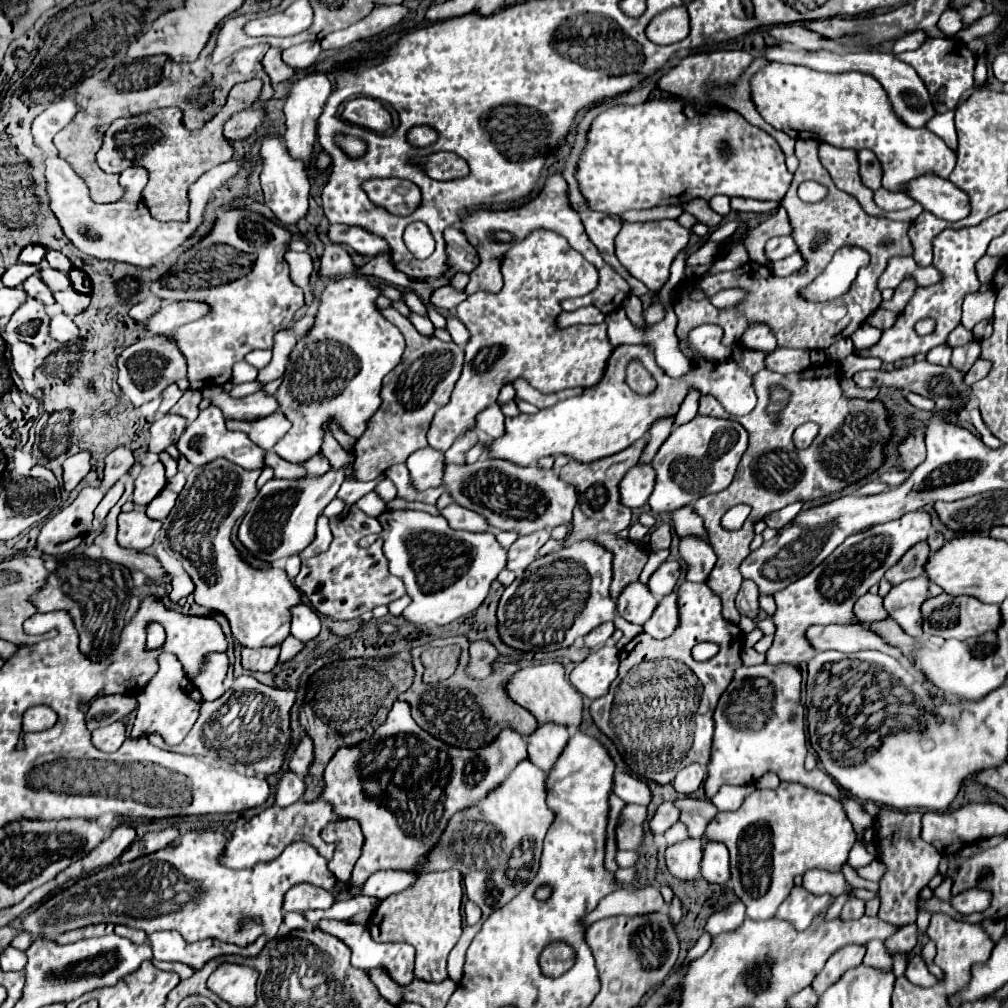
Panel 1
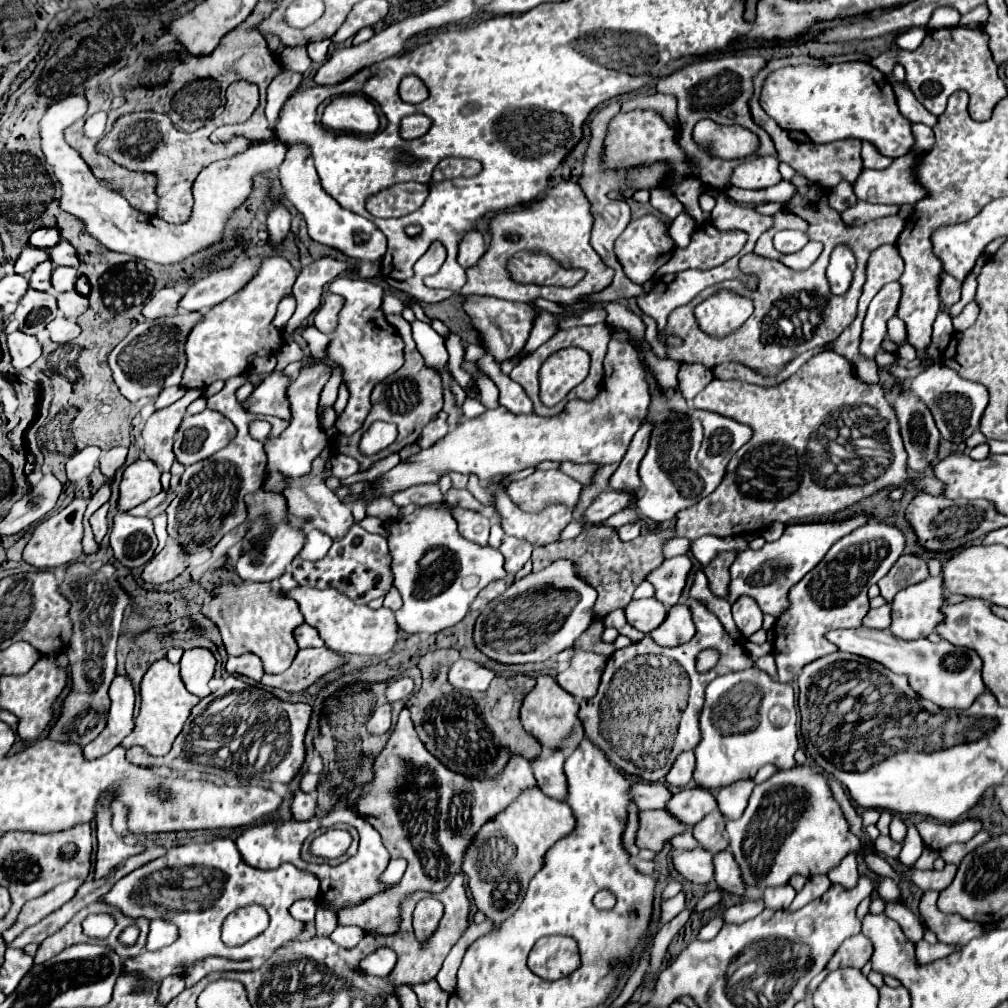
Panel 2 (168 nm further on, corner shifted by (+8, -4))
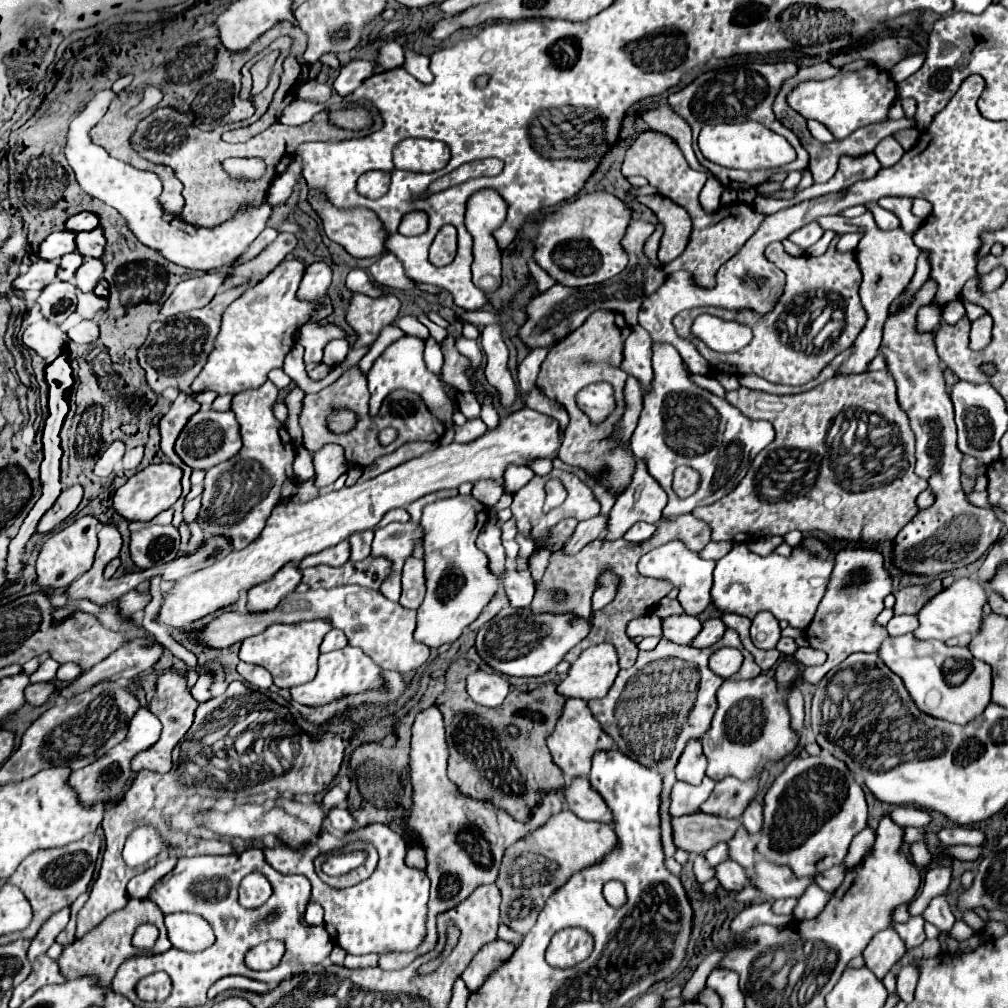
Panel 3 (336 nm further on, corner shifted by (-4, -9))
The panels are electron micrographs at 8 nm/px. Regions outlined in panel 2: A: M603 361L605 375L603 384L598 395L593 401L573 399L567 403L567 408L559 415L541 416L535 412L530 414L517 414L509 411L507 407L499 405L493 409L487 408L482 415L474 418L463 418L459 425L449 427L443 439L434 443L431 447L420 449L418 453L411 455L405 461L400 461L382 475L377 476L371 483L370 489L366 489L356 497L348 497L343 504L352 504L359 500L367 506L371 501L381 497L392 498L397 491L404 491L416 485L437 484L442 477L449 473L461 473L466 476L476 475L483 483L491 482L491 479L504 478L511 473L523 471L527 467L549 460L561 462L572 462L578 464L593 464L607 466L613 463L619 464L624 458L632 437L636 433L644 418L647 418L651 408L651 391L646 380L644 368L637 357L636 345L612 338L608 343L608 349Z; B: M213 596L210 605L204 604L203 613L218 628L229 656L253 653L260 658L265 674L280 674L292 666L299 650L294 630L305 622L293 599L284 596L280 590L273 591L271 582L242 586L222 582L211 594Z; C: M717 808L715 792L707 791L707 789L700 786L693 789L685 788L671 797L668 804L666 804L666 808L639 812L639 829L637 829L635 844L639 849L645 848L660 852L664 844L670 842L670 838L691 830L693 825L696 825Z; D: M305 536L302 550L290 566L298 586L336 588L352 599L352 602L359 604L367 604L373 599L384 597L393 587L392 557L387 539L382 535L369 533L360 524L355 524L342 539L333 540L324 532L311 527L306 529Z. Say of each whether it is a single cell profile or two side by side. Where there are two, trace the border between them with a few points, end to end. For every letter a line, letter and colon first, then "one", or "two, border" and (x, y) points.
A: one
B: one
C: two, border (664, 808), (677, 819), (691, 827)
D: two, border (333, 540), (323, 557), (317, 560), (299, 557)

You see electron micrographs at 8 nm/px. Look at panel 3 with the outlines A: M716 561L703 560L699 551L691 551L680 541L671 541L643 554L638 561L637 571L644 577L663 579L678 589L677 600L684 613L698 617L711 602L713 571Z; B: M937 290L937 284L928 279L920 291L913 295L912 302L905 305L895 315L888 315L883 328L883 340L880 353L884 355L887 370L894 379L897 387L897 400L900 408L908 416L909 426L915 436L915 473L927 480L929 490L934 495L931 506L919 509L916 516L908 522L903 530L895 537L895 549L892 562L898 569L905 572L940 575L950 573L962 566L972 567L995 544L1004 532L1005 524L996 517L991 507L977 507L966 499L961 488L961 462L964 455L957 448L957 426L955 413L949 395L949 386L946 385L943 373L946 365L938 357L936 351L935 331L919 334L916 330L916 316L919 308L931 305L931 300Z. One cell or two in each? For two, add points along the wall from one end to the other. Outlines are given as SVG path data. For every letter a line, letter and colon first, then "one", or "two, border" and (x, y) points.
A: one
B: one

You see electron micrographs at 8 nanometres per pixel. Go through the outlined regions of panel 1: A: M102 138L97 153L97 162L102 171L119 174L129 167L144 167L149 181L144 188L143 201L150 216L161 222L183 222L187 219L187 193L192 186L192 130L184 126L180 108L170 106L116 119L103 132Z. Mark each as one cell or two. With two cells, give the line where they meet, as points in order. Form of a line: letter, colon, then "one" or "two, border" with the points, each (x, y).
A: one

